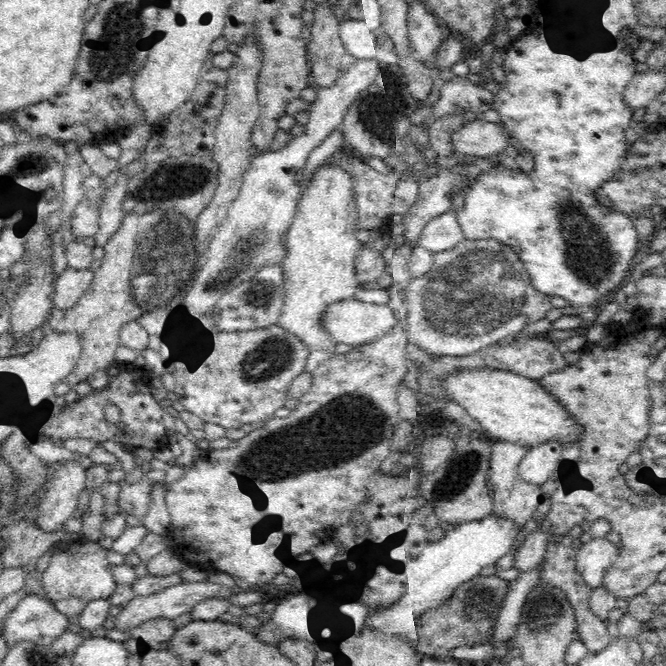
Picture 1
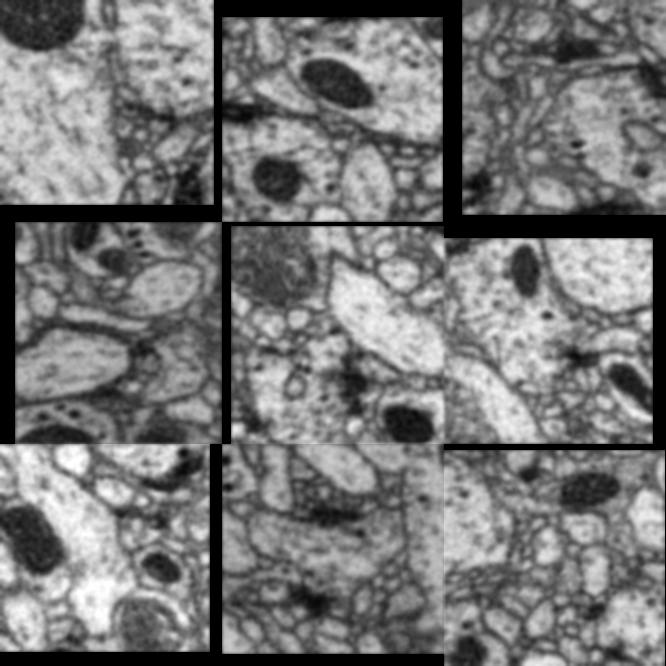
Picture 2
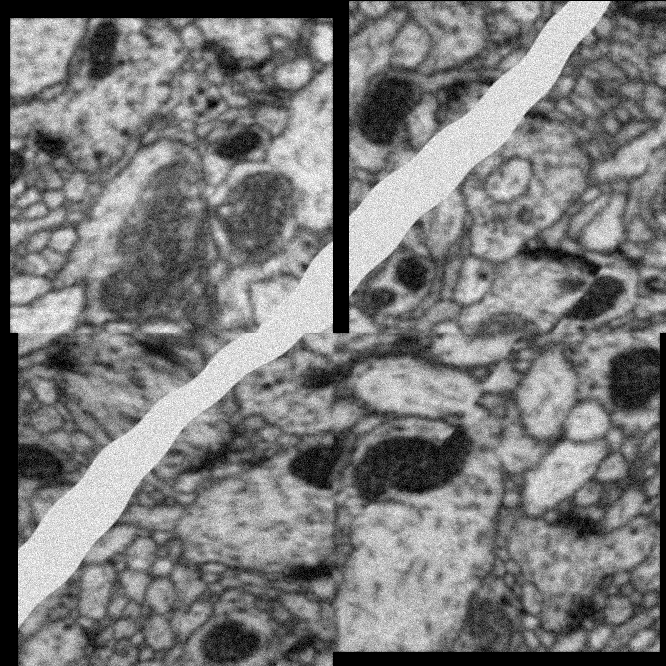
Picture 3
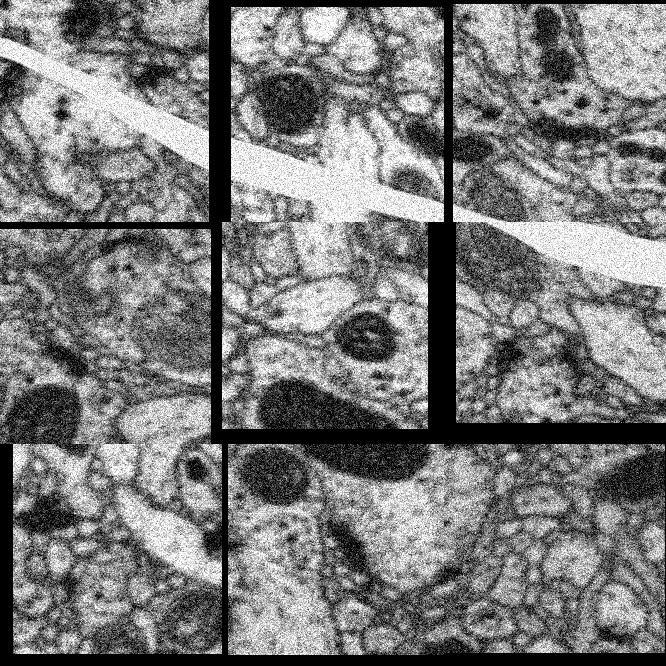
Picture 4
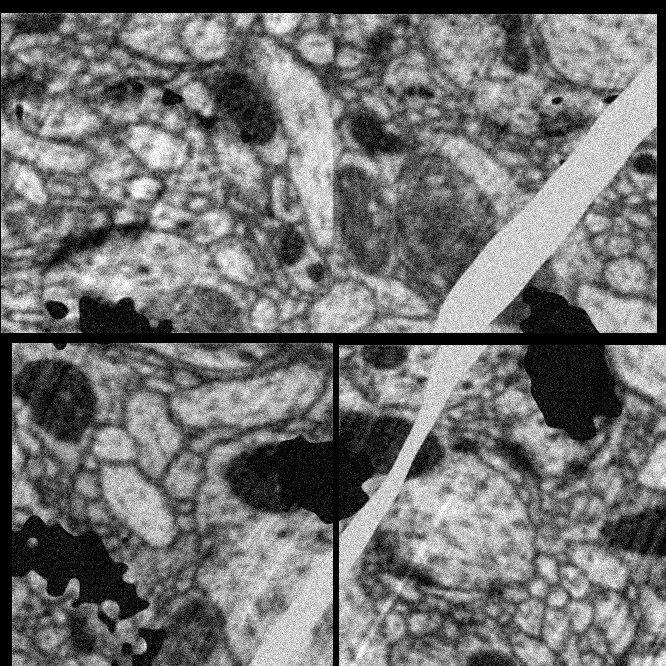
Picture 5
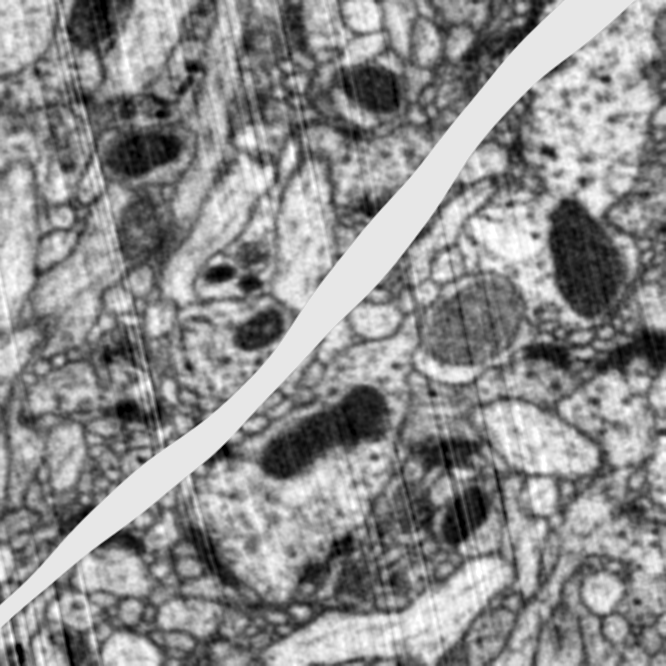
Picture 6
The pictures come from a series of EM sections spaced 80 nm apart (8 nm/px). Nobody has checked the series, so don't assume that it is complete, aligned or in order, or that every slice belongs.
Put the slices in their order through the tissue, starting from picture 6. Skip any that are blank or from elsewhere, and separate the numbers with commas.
6, 1, 4, 5, 3, 2

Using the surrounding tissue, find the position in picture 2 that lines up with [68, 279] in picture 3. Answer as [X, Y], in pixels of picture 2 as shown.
[353, 261]

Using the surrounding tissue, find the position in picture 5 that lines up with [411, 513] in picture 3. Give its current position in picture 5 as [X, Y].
[284, 532]

